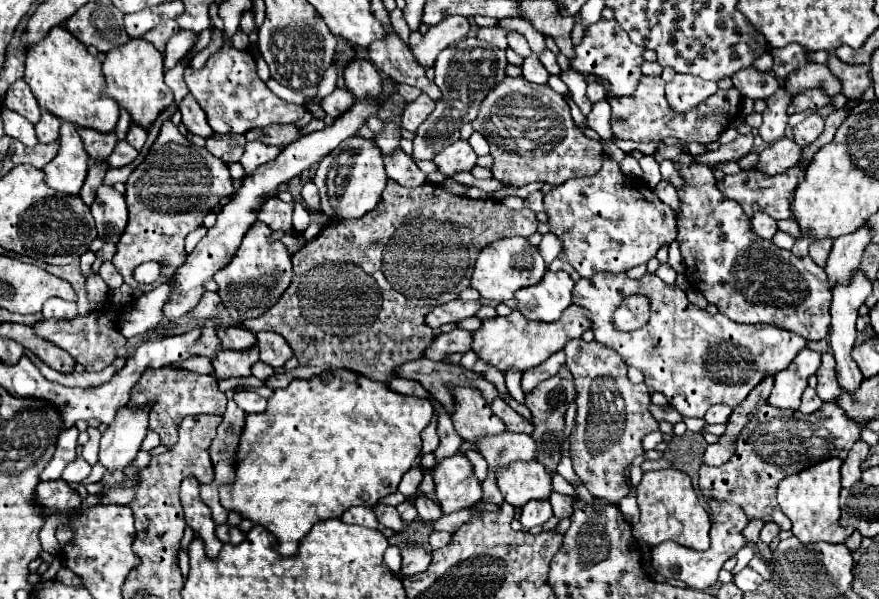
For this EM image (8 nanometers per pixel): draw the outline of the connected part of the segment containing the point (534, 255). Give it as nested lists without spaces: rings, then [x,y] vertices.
[[[501,238],[485,246],[483,252],[479,252],[471,276],[471,288],[475,288],[481,294],[481,298],[505,302],[511,300],[519,288],[537,284],[543,278],[543,274],[545,274],[545,264],[535,246],[531,246],[525,238]]]

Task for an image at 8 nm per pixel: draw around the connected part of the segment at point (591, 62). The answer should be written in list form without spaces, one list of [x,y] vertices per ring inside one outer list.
[[[599,20],[585,32],[583,42],[579,46],[575,46],[577,56],[575,56],[575,60],[571,60],[571,66],[579,74],[597,74],[597,76],[605,78],[617,96],[627,96],[627,94],[635,92],[635,86],[639,82],[643,52],[645,52],[645,48],[633,44],[627,38],[627,32],[615,20]]]

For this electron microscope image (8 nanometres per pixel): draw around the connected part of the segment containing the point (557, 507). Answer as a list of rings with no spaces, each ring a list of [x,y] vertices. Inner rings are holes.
[[[553,492],[553,494],[549,496],[549,502],[551,502],[551,506],[553,506],[553,514],[555,514],[559,520],[571,516],[571,512],[573,512],[573,506],[571,506],[573,498],[571,498],[571,496],[563,496],[563,494]]]

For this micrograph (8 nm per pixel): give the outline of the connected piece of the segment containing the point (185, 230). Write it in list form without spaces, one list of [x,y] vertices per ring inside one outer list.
[[[165,120],[161,134],[151,146],[147,158],[133,170],[127,180],[127,208],[129,224],[117,242],[113,266],[123,276],[125,284],[141,292],[151,290],[133,280],[133,270],[143,262],[159,262],[165,270],[157,278],[161,284],[185,262],[185,236],[203,226],[203,218],[211,212],[221,198],[233,194],[227,164],[215,158],[209,150],[191,144],[171,120]]]

